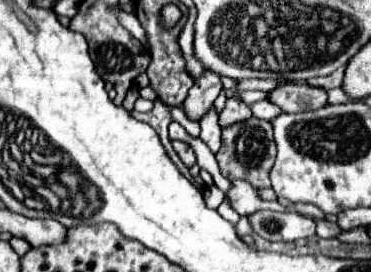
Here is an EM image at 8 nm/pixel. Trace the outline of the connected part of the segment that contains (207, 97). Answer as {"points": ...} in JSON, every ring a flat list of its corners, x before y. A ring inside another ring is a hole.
{"points":[[204,72,202,80,198,80,190,88,190,92,184,100,186,118,192,120,192,122,200,122,200,118,212,108,212,104,218,98,220,90,222,90,220,78,214,76,214,72]]}

